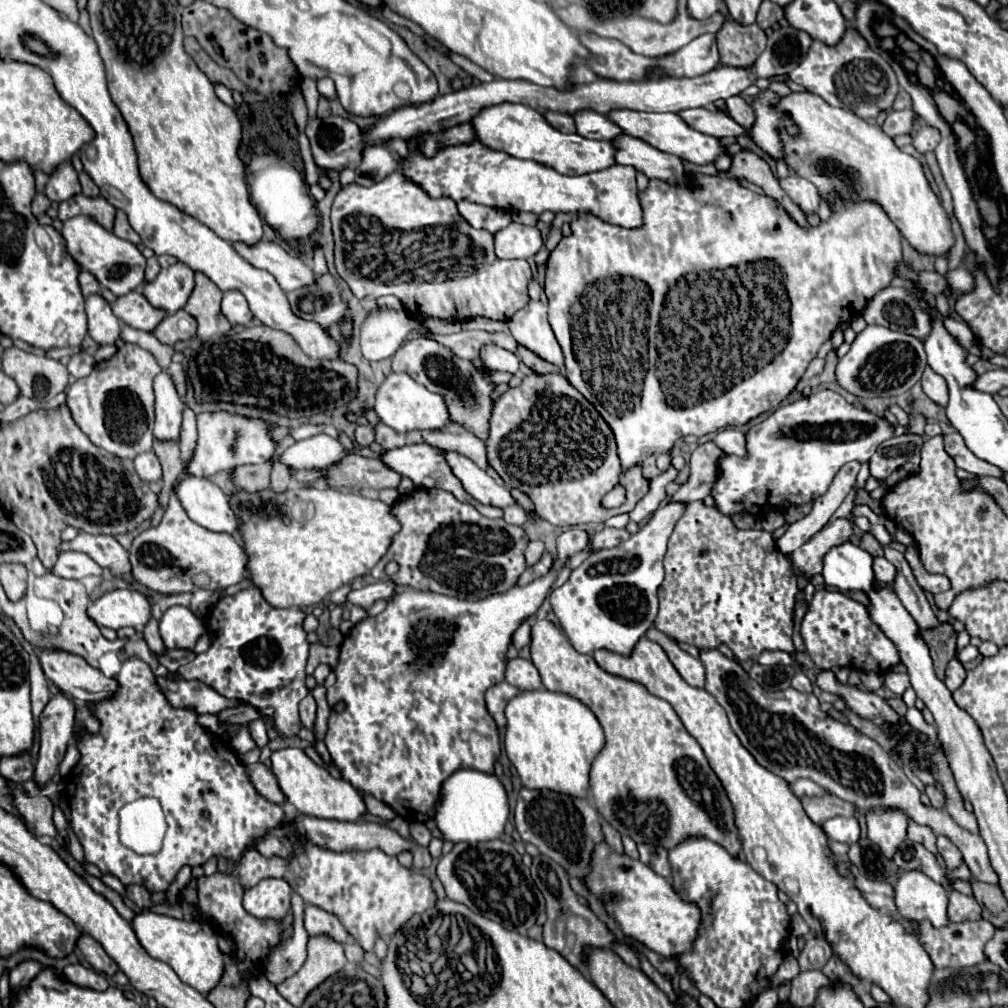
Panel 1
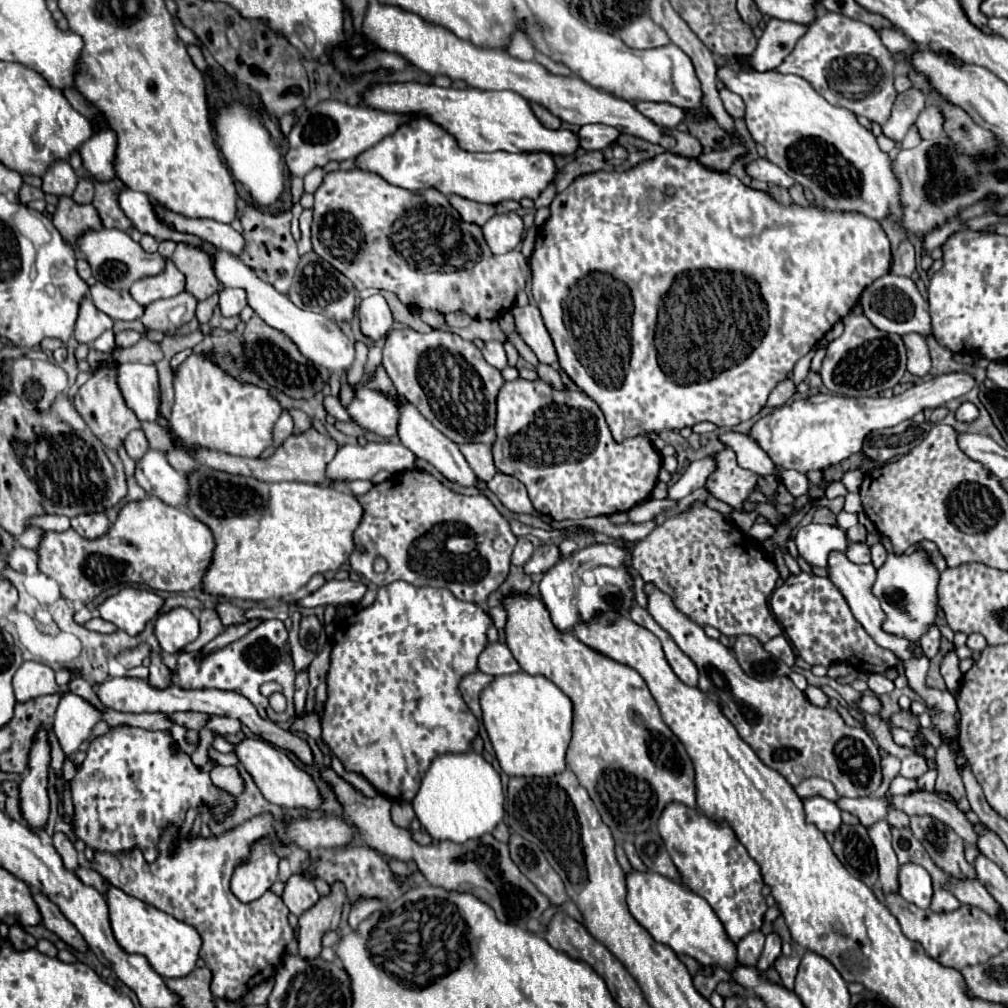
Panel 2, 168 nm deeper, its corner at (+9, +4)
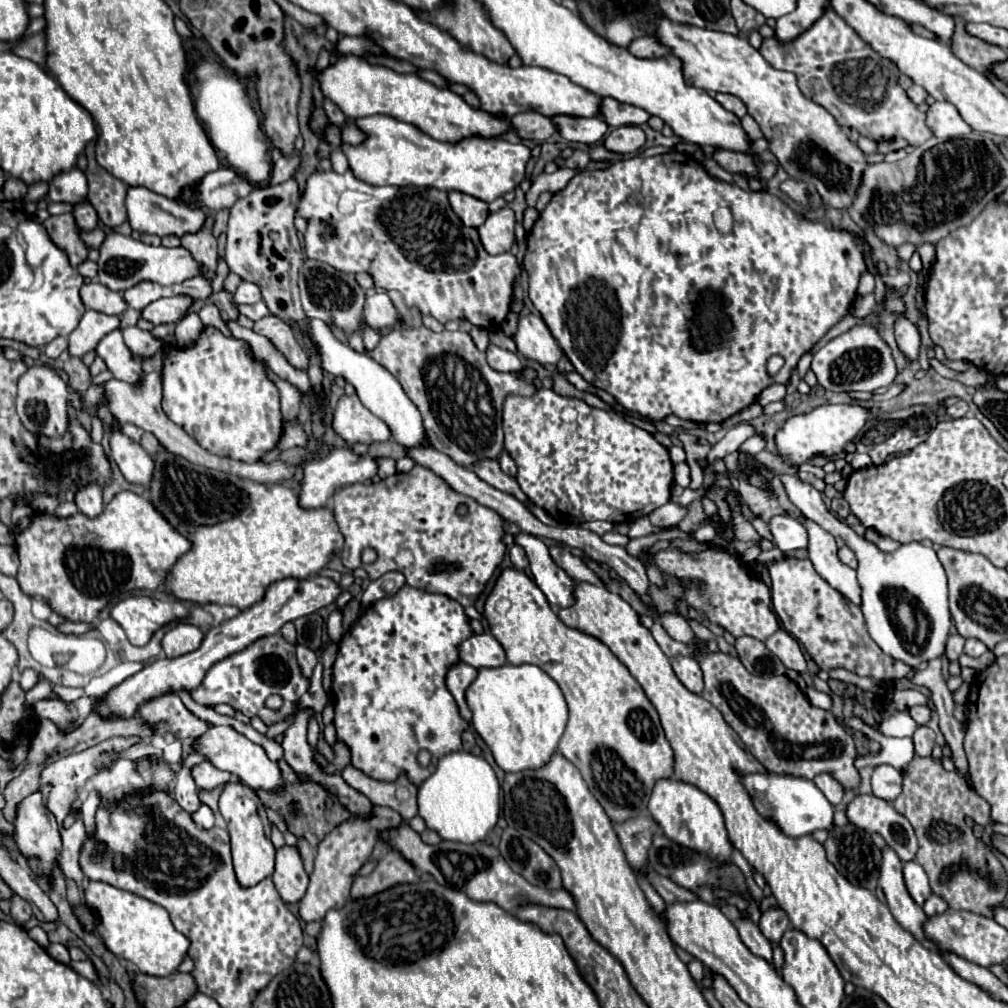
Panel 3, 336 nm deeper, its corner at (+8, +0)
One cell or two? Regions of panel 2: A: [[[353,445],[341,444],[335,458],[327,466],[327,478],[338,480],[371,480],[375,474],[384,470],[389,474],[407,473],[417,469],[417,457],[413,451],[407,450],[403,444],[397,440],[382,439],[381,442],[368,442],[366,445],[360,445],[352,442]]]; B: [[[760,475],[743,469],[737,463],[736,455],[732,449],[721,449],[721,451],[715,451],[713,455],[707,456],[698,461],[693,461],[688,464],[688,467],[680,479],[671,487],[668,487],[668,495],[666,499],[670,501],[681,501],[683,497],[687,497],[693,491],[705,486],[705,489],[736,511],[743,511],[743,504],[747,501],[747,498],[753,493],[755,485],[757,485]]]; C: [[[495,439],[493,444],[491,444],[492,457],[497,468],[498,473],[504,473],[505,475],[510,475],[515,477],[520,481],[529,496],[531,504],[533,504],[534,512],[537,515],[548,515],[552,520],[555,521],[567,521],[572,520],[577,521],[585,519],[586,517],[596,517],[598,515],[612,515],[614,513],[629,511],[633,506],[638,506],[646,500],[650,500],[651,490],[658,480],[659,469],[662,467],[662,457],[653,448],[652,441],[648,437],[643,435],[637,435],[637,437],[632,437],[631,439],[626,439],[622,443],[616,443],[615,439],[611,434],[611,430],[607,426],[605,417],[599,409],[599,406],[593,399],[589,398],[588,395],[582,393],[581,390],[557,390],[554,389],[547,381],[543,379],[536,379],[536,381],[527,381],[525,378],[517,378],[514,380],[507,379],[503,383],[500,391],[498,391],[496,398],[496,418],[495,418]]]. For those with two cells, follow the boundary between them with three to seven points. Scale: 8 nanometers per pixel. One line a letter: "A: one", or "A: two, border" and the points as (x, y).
A: one
B: two, border (710, 455), (714, 461), (714, 468), (706, 477), (705, 485)
C: one

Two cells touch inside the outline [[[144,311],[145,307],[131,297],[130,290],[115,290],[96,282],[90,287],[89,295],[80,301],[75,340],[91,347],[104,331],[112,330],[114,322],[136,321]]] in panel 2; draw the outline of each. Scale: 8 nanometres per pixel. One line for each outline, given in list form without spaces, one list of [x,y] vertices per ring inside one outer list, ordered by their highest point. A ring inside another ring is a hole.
[[[96,282],[90,287],[89,296],[97,309],[109,315],[114,322],[136,321],[145,311],[145,307],[131,297],[130,290],[115,290]]]
[[[89,295],[83,297],[74,326],[74,337],[79,344],[91,347],[104,331],[112,330],[113,325],[113,319],[97,309]]]

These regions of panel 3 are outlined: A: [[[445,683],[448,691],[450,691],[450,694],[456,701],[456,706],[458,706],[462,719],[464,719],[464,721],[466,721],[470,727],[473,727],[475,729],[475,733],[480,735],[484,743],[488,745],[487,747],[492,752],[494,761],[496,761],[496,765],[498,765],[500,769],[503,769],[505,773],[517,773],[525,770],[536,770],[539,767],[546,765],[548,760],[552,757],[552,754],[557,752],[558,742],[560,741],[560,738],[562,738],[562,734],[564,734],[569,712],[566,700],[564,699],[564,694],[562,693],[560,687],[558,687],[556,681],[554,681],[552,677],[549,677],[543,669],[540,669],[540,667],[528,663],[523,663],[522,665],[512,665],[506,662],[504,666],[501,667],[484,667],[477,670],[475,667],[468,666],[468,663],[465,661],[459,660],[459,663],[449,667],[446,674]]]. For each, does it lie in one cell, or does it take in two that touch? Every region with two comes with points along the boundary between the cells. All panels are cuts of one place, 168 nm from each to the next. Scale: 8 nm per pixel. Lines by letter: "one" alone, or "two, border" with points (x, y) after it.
A: two, border (478, 670), (464, 692), (465, 702), (471, 713), (470, 724)

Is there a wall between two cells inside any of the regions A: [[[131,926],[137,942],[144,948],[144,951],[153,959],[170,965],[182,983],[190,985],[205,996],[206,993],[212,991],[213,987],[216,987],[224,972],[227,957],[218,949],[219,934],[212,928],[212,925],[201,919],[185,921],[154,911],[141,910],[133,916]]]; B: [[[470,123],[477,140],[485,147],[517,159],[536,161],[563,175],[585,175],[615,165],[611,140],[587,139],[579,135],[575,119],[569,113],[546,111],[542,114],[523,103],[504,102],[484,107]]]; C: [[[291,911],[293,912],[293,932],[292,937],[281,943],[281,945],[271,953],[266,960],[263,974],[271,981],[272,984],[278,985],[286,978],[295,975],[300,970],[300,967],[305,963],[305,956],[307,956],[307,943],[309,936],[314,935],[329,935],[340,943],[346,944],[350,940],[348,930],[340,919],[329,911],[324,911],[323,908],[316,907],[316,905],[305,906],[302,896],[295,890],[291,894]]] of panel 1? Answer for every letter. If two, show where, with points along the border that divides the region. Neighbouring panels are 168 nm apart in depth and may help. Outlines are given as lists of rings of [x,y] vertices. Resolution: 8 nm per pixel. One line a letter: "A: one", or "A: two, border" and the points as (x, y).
A: one
B: two, border (543, 114), (557, 130), (577, 132)
C: two, border (305, 906), (303, 908), (302, 921), (308, 936)

